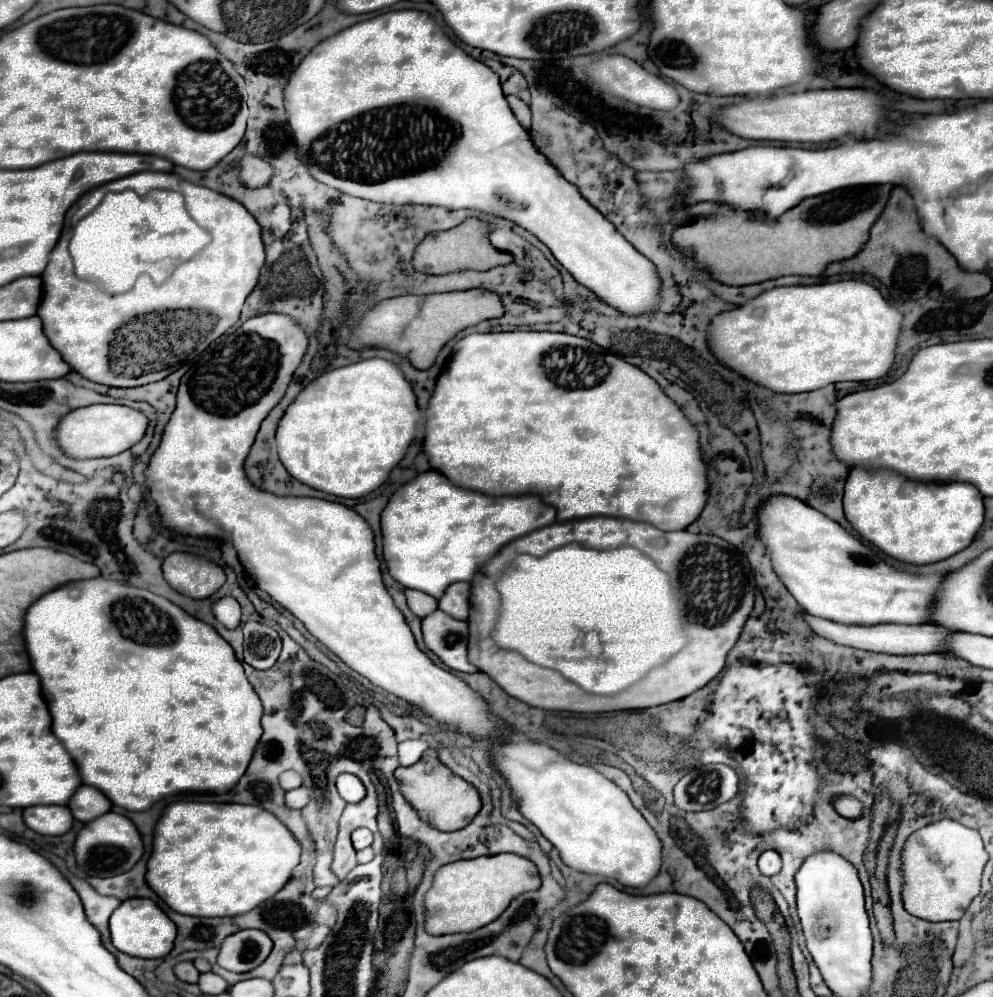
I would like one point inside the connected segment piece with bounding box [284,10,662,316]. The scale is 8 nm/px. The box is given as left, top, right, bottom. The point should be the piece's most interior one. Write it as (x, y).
(391, 110)

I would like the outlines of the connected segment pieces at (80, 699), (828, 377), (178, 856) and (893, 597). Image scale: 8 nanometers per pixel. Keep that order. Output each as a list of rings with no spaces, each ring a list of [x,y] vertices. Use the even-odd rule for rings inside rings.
[[[102,576],[92,578],[92,580],[82,580],[82,582],[70,582],[66,586],[60,586],[56,590],[52,590],[50,594],[44,594],[42,598],[38,598],[30,610],[26,612],[26,626],[24,626],[24,640],[26,640],[26,650],[32,662],[32,670],[40,676],[42,682],[42,692],[44,692],[44,700],[50,708],[52,714],[52,730],[56,734],[56,738],[66,746],[66,750],[70,752],[70,756],[74,758],[82,782],[90,784],[98,790],[102,790],[112,804],[130,810],[130,812],[142,812],[148,810],[152,804],[156,804],[158,800],[162,800],[164,796],[182,792],[182,790],[194,790],[194,792],[228,792],[230,788],[234,788],[238,784],[238,780],[244,776],[248,764],[250,764],[250,756],[254,754],[254,748],[262,736],[262,702],[258,700],[258,694],[254,692],[252,684],[246,680],[244,668],[238,662],[232,646],[206,622],[196,620],[194,616],[186,614],[182,608],[178,608],[176,604],[172,604],[170,600],[152,594],[148,590],[142,588],[134,588],[134,586],[126,586],[126,584],[118,584],[114,580],[106,580]],[[120,600],[136,600],[142,602],[142,630],[148,632],[148,636],[142,636],[138,642],[134,638],[126,638],[120,632],[120,626],[114,618],[114,604]]]
[[[840,280],[812,286],[772,288],[746,304],[718,314],[708,328],[708,342],[716,358],[742,374],[744,378],[770,388],[772,392],[806,392],[842,380],[876,380],[882,378],[892,362],[898,344],[904,314],[888,304],[882,294],[862,280]]]
[[[174,802],[160,816],[154,830],[154,850],[148,860],[148,886],[180,914],[197,917],[240,916],[270,900],[286,886],[290,874],[300,864],[300,844],[290,830],[270,812],[244,804]]]
[[[772,496],[758,510],[758,526],[776,574],[808,614],[858,626],[930,622],[930,604],[934,604],[944,576],[918,576],[892,568],[838,522],[798,498]]]

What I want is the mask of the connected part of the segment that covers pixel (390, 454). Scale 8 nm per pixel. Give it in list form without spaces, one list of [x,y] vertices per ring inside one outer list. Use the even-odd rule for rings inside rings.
[[[382,358],[360,360],[322,374],[296,396],[276,432],[278,454],[284,468],[302,484],[342,498],[360,498],[388,480],[390,472],[406,456],[406,450],[416,438],[416,424],[416,394],[402,370],[394,362]]]

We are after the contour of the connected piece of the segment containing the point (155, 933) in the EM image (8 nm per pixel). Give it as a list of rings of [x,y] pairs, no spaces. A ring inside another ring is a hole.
[[[130,898],[124,900],[110,916],[110,936],[116,950],[138,958],[162,958],[172,950],[176,938],[176,924],[150,900],[150,898]]]

